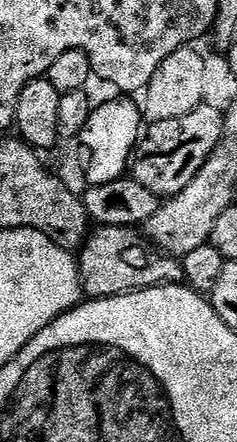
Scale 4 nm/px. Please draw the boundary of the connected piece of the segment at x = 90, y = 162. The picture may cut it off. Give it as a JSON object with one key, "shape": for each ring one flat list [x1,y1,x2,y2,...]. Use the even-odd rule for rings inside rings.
{"shape":[[121,97,93,110,87,125,78,138,83,146,80,155,84,159,89,186,96,187,116,182,129,170,135,149,139,144,144,129,141,106,131,98]]}

